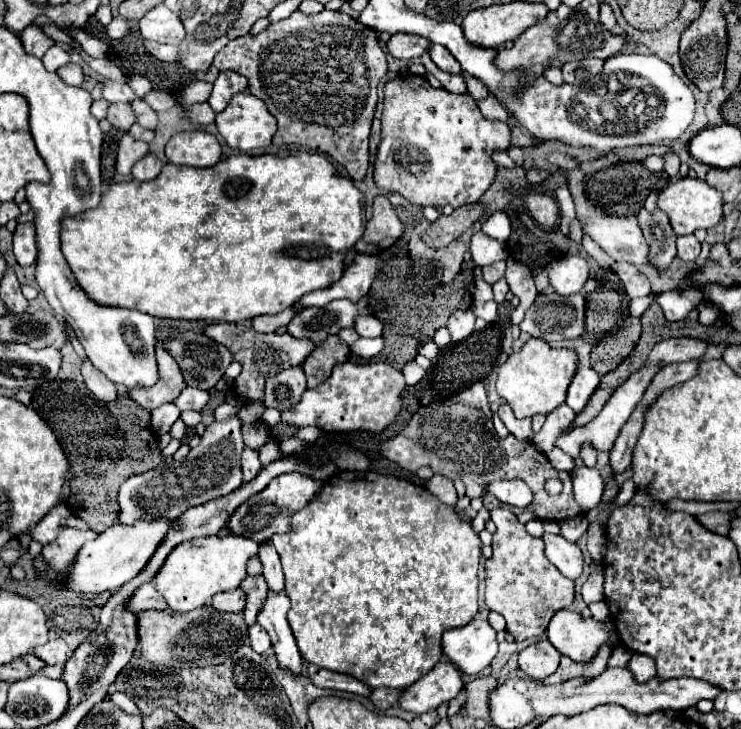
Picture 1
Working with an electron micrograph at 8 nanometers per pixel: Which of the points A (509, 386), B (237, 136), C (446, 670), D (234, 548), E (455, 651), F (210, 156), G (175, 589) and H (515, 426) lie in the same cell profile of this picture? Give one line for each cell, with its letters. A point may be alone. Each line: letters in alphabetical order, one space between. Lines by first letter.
A
B
C
D G
E
F
H

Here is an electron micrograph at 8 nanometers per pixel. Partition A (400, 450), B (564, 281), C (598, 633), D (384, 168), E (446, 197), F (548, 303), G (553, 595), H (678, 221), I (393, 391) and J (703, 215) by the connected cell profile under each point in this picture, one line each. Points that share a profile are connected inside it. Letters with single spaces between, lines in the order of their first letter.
A
B
C
D E
F
G
H J
I

